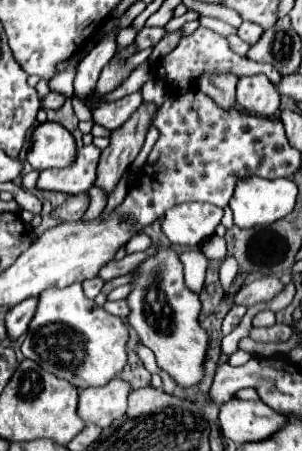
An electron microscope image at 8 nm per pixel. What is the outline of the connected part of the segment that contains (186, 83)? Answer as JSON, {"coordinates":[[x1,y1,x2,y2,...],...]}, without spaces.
{"coordinates":[[198,27,190,37,182,39,178,43,178,47,174,51,170,51,168,55,164,55,158,63,158,69,156,69,156,77,162,79,166,85,168,85,168,91,174,93,174,95,180,95,180,93,186,93,190,89,196,87,196,81,200,79,200,75,220,75,220,73,232,73,236,77,244,77,244,75,266,75,274,85,276,81,280,81,280,73,276,73,276,69,272,69,272,65,268,63,256,63,256,61,248,61,246,57,240,57,240,55,234,55,230,49,228,49,228,43,222,35,210,31,210,29,204,29,204,27]]}

